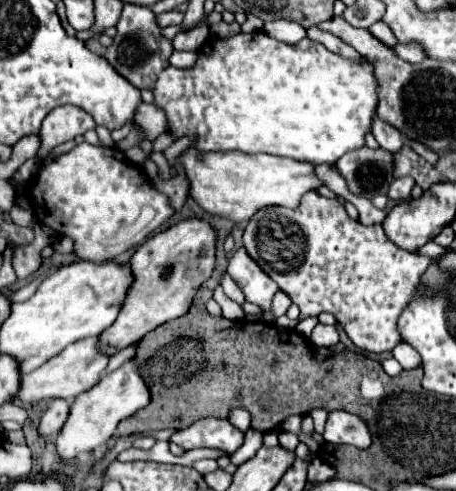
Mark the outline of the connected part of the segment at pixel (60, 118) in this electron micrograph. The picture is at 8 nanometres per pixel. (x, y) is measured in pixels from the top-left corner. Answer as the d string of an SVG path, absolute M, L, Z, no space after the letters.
M71 105L57 107L55 111L51 111L51 115L47 115L41 125L41 147L37 151L37 157L45 159L53 151L53 147L71 141L89 129L95 129L95 121L85 111L79 111L79 107Z

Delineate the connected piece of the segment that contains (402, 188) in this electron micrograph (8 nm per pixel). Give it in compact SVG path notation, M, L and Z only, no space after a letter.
M401 177L401 179L395 179L389 187L389 199L395 199L395 201L405 201L411 197L411 189L415 187L415 179L413 177Z

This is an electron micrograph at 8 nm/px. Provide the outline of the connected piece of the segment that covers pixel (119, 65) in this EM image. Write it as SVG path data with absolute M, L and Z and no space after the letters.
M131 3L123 5L123 13L117 23L117 37L111 47L103 47L99 43L87 43L87 47L93 53L105 57L115 67L115 71L123 75L129 83L133 83L137 89L151 89L151 83L155 83L159 71L163 71L163 67L169 65L167 59L173 53L171 41L161 37L161 29L155 21L153 11L149 7Z

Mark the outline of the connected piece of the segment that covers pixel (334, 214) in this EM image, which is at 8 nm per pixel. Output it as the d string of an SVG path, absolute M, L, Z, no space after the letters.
M315 191L303 197L303 203L291 211L285 207L269 207L257 211L245 229L247 255L279 285L283 293L299 305L299 321L323 311L333 313L347 331L349 339L363 351L383 353L403 343L397 329L397 319L415 297L433 297L433 291L423 287L423 275L431 265L431 257L405 251L391 243L381 225L365 227L353 221L339 199L323 197Z

